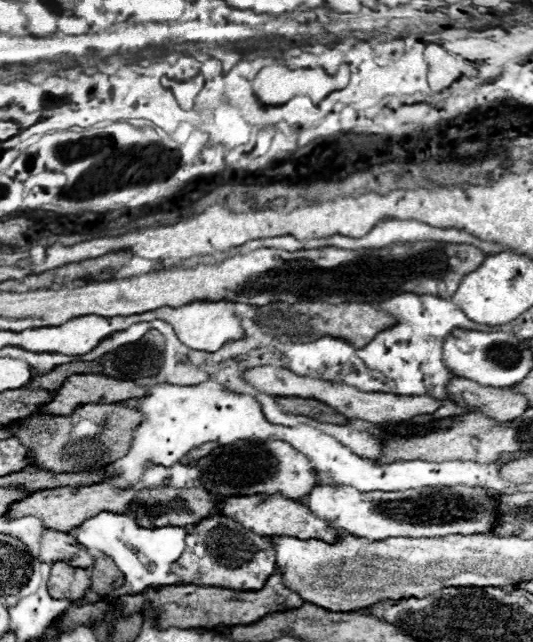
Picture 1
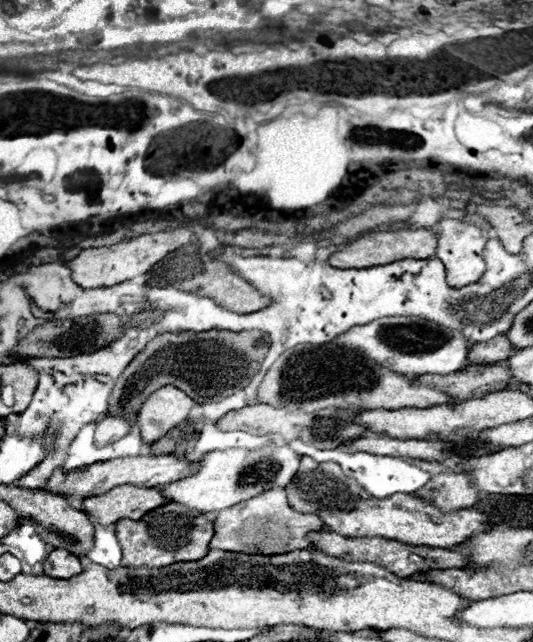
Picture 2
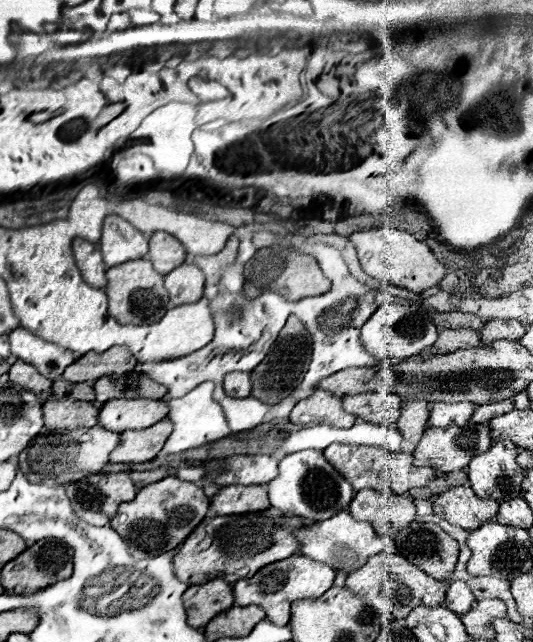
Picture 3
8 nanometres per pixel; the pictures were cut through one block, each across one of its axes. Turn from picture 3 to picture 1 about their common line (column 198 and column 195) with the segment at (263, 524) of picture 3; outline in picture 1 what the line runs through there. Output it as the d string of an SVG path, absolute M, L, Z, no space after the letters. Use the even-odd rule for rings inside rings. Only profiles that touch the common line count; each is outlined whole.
M212 516L202 520L202 528L190 528L182 556L172 562L172 572L184 584L222 586L234 590L260 590L276 570L276 552L270 538L242 528L232 518Z

